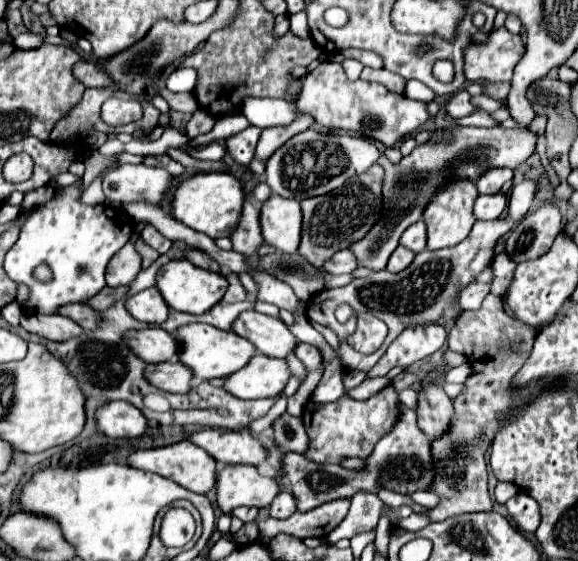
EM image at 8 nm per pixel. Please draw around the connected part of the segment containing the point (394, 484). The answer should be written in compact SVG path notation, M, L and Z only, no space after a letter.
M401 404L401 416L399 422L393 426L389 434L385 434L375 450L363 460L361 470L347 470L339 464L319 464L311 462L303 454L289 452L283 458L285 464L285 478L291 484L291 490L297 500L297 508L313 510L325 502L351 498L361 490L377 494L381 488L387 488L397 494L411 496L417 490L429 490L435 482L435 462L431 454L431 440L419 430L417 426L417 414Z

